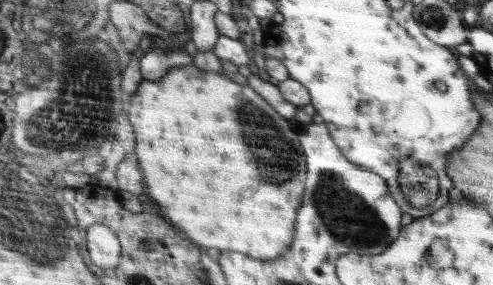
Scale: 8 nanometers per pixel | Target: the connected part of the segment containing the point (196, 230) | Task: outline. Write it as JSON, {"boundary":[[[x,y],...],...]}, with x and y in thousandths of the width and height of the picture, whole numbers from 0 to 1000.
{"boundary":[[[373,228],[369,235],[353,235],[345,242],[329,277],[323,284],[288,281],[280,302],[280,312],[268,340],[264,340],[264,396],[260,396],[260,418],[272,446],[272,474],[276,474],[276,544],[280,544],[280,565],[284,565],[284,586],[288,586],[288,607],[292,607],[292,635],[300,649],[300,677],[308,684],[312,705],[325,712],[325,730],[337,733],[337,768],[345,772],[361,804],[365,804],[375,828],[389,842],[400,860],[424,870],[432,888],[442,881],[479,881],[509,902],[511,909],[540,909],[540,916],[552,916],[552,909],[568,905],[588,867],[592,839],[596,839],[596,775],[600,775],[600,740],[604,726],[613,719],[613,677],[617,677],[617,614],[621,614],[621,547],[617,544],[613,512],[609,509],[609,460],[598,453],[578,407],[570,407],[556,379],[529,337],[519,326],[511,309],[501,298],[489,298],[481,288],[467,281],[465,270],[438,253],[406,249],[398,235]]]}

